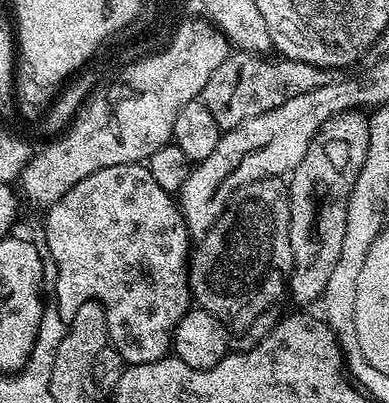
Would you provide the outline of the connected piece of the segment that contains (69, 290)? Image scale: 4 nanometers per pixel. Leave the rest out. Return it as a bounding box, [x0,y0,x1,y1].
[45,162,191,366]

